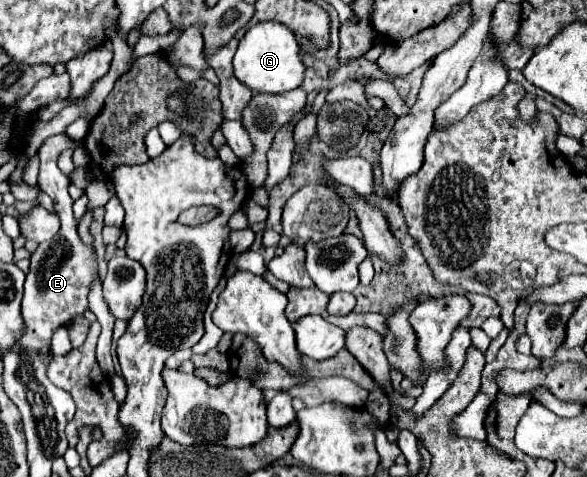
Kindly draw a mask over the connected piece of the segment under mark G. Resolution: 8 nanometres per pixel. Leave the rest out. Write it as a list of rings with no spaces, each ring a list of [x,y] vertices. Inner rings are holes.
[[[259,22],[257,26],[249,28],[249,32],[239,42],[237,54],[233,58],[233,68],[235,68],[235,78],[259,94],[289,92],[303,82],[303,72],[305,72],[295,34],[283,24],[275,22]]]

